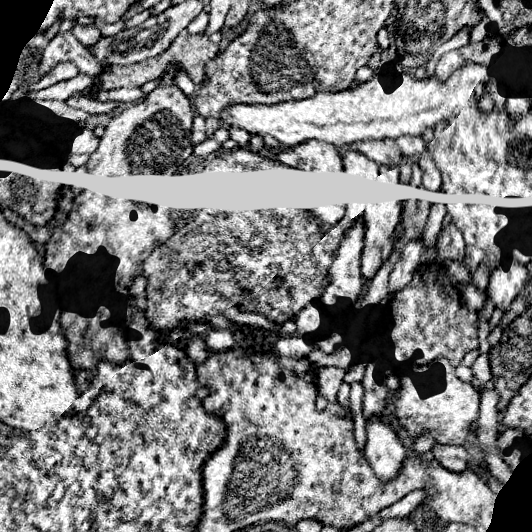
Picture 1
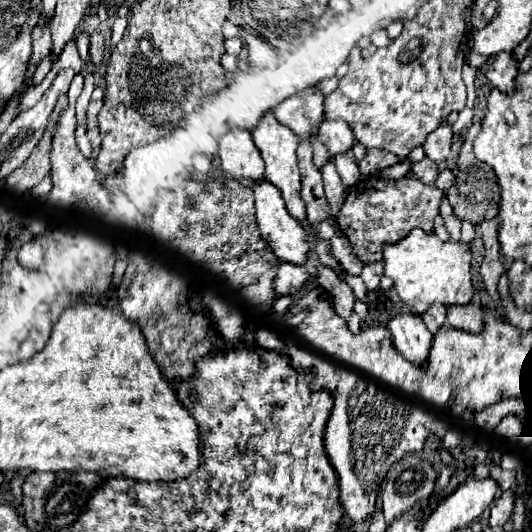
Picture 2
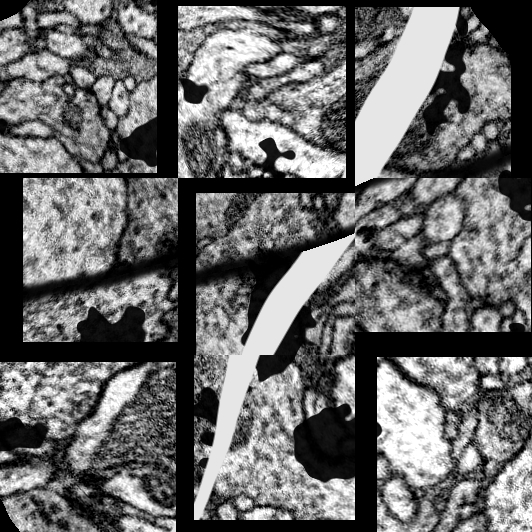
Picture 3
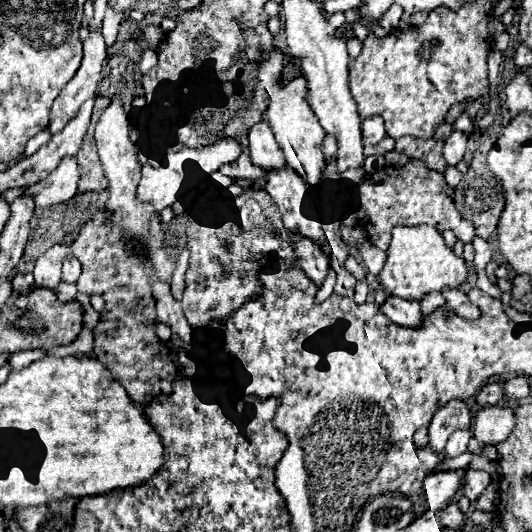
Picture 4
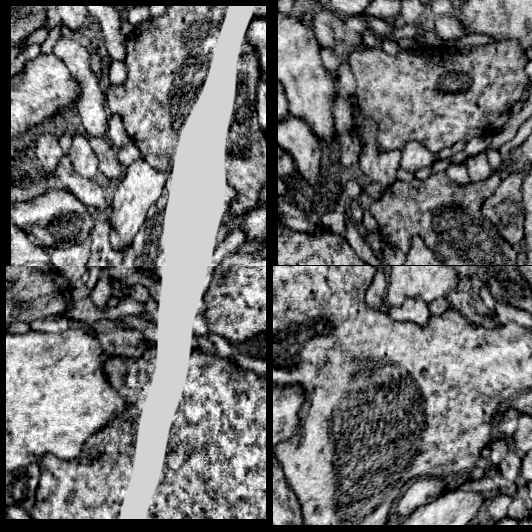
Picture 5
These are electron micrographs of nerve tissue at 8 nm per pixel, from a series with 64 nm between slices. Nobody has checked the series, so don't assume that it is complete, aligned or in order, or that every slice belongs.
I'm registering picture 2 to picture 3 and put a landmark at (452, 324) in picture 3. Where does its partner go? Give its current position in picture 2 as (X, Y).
(420, 171)

